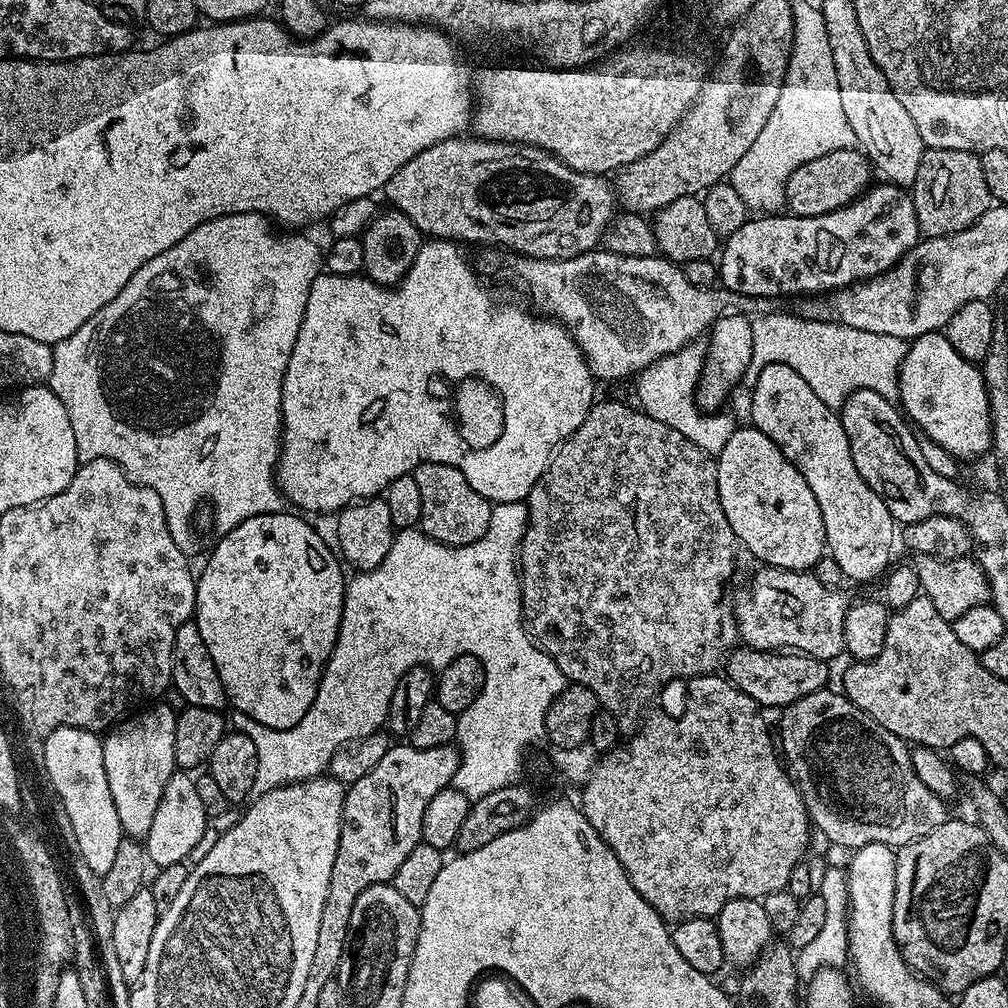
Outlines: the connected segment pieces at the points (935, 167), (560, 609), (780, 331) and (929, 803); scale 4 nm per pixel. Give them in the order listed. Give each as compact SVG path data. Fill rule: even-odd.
M927 149L910 191L914 202L914 214L918 214L918 226L925 237L958 234L974 222L978 222L978 218L982 218L982 214L986 214L986 210L994 204L990 190L986 186L986 178L982 175L979 155L966 150Z
M597 399L586 414L582 426L578 426L578 430L574 430L574 434L553 452L552 460L546 466L542 478L538 478L530 490L526 503L528 525L518 549L520 602L526 627L533 641L554 658L565 681L589 688L596 696L599 707L616 715L621 729L632 730L637 727L648 699L659 688L666 687L671 680L684 682L693 676L711 673L715 669L712 667L721 659L720 664L737 647L736 614L733 605L724 601L724 587L732 571L739 566L740 556L745 555L744 543L734 534L730 522L726 522L726 514L718 498L715 459L694 446L688 436L674 430L672 425L655 421L639 407L631 408L620 400Z
M773 314L771 316L756 316L752 320L752 357L750 358L750 366L748 367L747 379L755 382L758 374L762 370L766 370L766 366L771 364L785 364L790 366L790 370L798 370L798 374L802 374L802 378L806 378L806 383L810 385L810 390L814 390L814 394L818 394L818 398L822 398L822 402L826 402L826 406L839 410L846 402L846 398L850 394L854 394L858 390L874 390L878 394L882 394L882 398L895 401L900 395L900 367L908 353L909 341L902 338L894 338L890 334L870 334L866 330L854 330L845 324L825 324L823 320L802 320L795 314L789 316L780 316L781 314Z
M819 688L806 698L798 698L779 713L778 748L796 786L804 796L808 819L832 844L855 850L871 844L884 844L893 850L914 842L930 830L938 830L950 818L949 805L938 794L926 790L912 765L912 753L905 741L883 728L870 714L858 710L843 691Z

